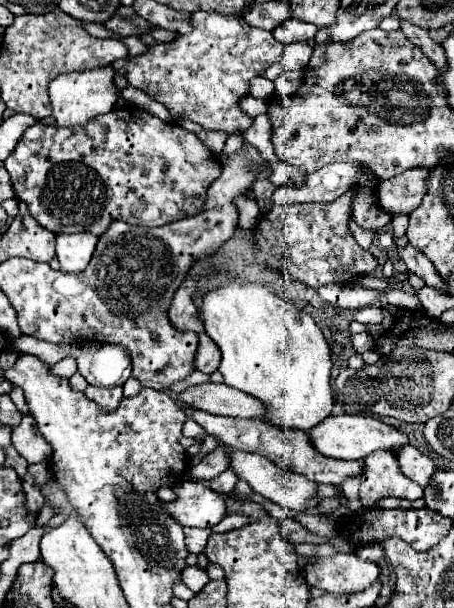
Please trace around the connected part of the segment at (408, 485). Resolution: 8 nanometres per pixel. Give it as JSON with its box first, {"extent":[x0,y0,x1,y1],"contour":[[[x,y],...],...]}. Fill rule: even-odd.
{"extent":[360,453,424,507],"contour":[[[370,453],[370,457],[364,459],[364,465],[366,469],[360,477],[360,503],[364,507],[372,507],[380,499],[392,495],[402,499],[420,499],[424,495],[422,487],[400,471],[394,453]]]}

